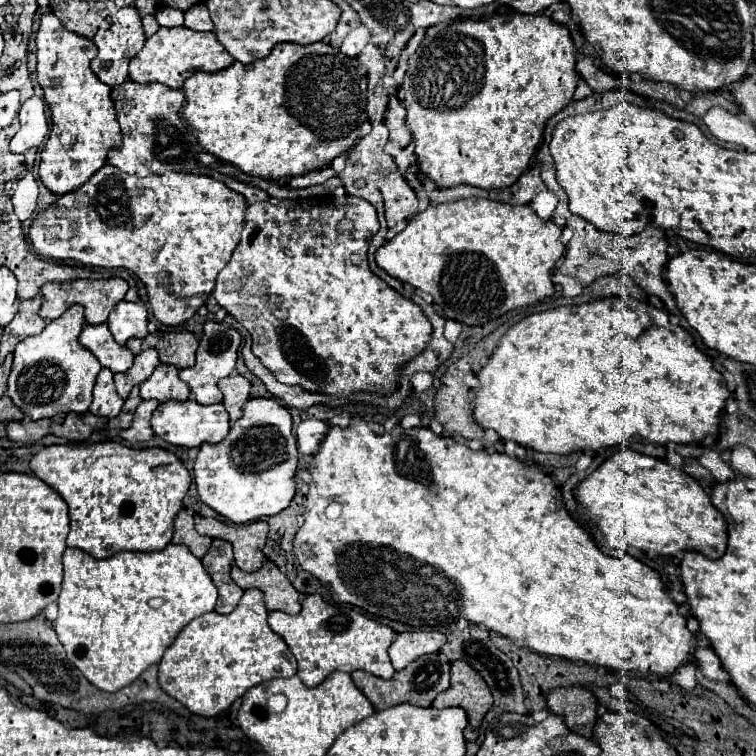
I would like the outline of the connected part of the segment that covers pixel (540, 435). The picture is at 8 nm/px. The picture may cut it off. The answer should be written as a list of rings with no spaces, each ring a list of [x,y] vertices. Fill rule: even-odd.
[[[628,296],[602,298],[600,302],[588,302],[582,306],[558,306],[554,310],[538,312],[524,318],[502,336],[488,364],[476,376],[482,386],[480,390],[476,390],[476,396],[474,396],[474,420],[482,428],[492,428],[500,434],[502,440],[512,440],[524,448],[532,448],[536,452],[546,452],[546,454],[564,454],[564,456],[572,452],[584,452],[584,450],[596,452],[598,448],[618,446],[632,438],[642,438],[652,444],[668,444],[668,442],[700,444],[708,436],[718,438],[722,430],[722,414],[726,408],[726,400],[730,398],[730,390],[724,386],[724,376],[714,368],[712,360],[696,347],[690,332],[686,332],[682,326],[672,326],[666,312],[656,310],[650,304],[636,298],[628,298]]]

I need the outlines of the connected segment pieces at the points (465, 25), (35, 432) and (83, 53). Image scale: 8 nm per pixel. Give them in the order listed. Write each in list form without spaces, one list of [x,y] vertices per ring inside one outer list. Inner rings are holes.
[[[510,12],[506,16],[492,16],[492,18],[484,18],[484,20],[464,20],[464,22],[452,22],[452,24],[442,24],[442,26],[430,28],[426,32],[426,38],[418,46],[418,50],[410,56],[408,72],[402,82],[402,90],[404,90],[402,104],[408,112],[406,126],[410,128],[414,144],[416,144],[416,156],[418,156],[420,170],[430,180],[434,180],[440,188],[468,184],[468,186],[476,186],[476,188],[484,188],[484,190],[496,190],[496,188],[512,186],[520,178],[520,174],[528,168],[530,158],[536,152],[536,146],[542,138],[548,118],[552,118],[556,112],[564,110],[568,106],[568,102],[572,102],[572,94],[576,90],[576,78],[578,78],[574,66],[576,66],[576,48],[574,48],[570,30],[564,24],[558,24],[542,14],[530,16],[530,14]]]
[[[24,418],[20,422],[8,422],[6,432],[12,442],[32,444],[32,442],[38,442],[40,438],[44,438],[46,434],[50,434],[50,424],[52,424],[52,420],[48,420],[48,418],[36,420],[36,422],[32,422],[30,418]]]
[[[44,14],[36,34],[38,46],[38,82],[44,90],[44,100],[52,112],[50,138],[42,150],[40,180],[52,194],[70,194],[84,186],[96,170],[100,170],[108,152],[122,144],[120,126],[110,98],[112,88],[96,78],[90,70],[92,58],[98,54],[92,40],[80,38],[64,30],[54,14]]]

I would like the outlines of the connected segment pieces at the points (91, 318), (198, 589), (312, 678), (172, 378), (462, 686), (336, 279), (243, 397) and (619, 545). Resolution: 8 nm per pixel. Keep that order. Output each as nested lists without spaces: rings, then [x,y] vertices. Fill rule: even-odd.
[[[108,278],[108,280],[70,280],[70,282],[54,282],[54,284],[44,284],[42,286],[42,308],[40,316],[44,320],[54,320],[62,316],[72,304],[82,304],[86,310],[86,322],[88,324],[102,324],[106,322],[110,310],[124,300],[128,290],[128,282],[122,278]]]
[[[168,544],[160,552],[118,552],[112,558],[96,560],[82,550],[66,548],[64,582],[58,598],[58,618],[54,630],[66,648],[68,660],[100,690],[118,692],[134,682],[148,666],[162,660],[164,650],[176,640],[178,632],[196,616],[212,612],[218,590],[202,562],[186,548]]]
[[[320,594],[306,596],[302,600],[302,612],[296,616],[284,612],[268,612],[268,624],[288,644],[298,662],[298,678],[308,688],[318,686],[336,670],[364,670],[384,680],[390,680],[394,674],[392,662],[388,658],[388,648],[394,642],[396,634],[388,626],[366,618],[350,606],[328,604]]]
[[[160,364],[154,374],[140,384],[140,398],[142,400],[158,400],[158,402],[168,402],[168,400],[188,400],[190,390],[188,384],[178,378],[178,368],[170,364]]]
[[[464,660],[452,662],[450,668],[450,688],[432,702],[432,708],[448,708],[458,706],[468,716],[466,740],[472,742],[478,738],[478,728],[484,714],[492,706],[492,694],[486,682],[476,674]],[[476,732],[476,734],[474,734]]]
[[[332,194],[318,196],[318,198],[304,198],[304,200],[280,200],[276,206],[270,204],[270,202],[258,202],[258,204],[252,204],[248,208],[246,226],[242,230],[242,240],[236,246],[234,256],[228,262],[228,266],[218,274],[216,288],[214,288],[212,294],[218,300],[218,304],[228,314],[232,314],[250,332],[250,336],[252,336],[252,352],[274,374],[274,378],[278,382],[290,384],[290,386],[300,386],[306,392],[330,394],[334,398],[348,396],[352,392],[376,392],[376,394],[390,396],[398,388],[400,370],[412,358],[416,358],[422,350],[428,348],[432,326],[430,326],[428,318],[422,314],[422,308],[418,304],[414,304],[412,300],[406,300],[402,294],[398,294],[394,288],[390,288],[384,280],[380,280],[368,268],[368,256],[366,256],[366,252],[368,252],[370,240],[374,238],[374,234],[378,232],[378,228],[380,226],[378,226],[376,210],[372,210],[372,206],[368,206],[362,198],[352,198],[350,194],[348,196],[342,196],[338,200]],[[354,254],[358,254],[358,264],[352,262],[352,256]]]
[[[230,374],[228,378],[220,380],[218,382],[218,388],[222,390],[224,394],[224,400],[222,404],[228,408],[228,406],[242,406],[248,398],[250,398],[250,384],[244,376],[240,374]]]
[[[628,447],[620,448],[614,453],[614,456],[610,456],[606,462],[602,462],[600,468],[596,468],[576,488],[576,500],[580,504],[582,516],[586,520],[590,520],[604,534],[601,541],[602,547],[622,552],[628,548],[636,548],[646,552],[648,556],[661,554],[674,556],[684,550],[694,550],[694,552],[704,554],[706,558],[718,560],[724,554],[726,544],[728,544],[728,530],[726,530],[724,516],[712,506],[710,496],[694,478],[690,478],[682,470],[668,466],[662,460],[644,456]]]

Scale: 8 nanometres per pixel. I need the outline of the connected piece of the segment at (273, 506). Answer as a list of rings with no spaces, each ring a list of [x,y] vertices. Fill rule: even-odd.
[[[252,398],[242,406],[242,412],[242,418],[230,426],[226,440],[216,446],[200,446],[200,452],[194,462],[194,480],[198,486],[200,500],[232,524],[248,524],[250,520],[256,522],[262,516],[274,516],[286,510],[296,494],[294,476],[298,470],[298,452],[296,438],[292,436],[290,412],[272,398]]]

